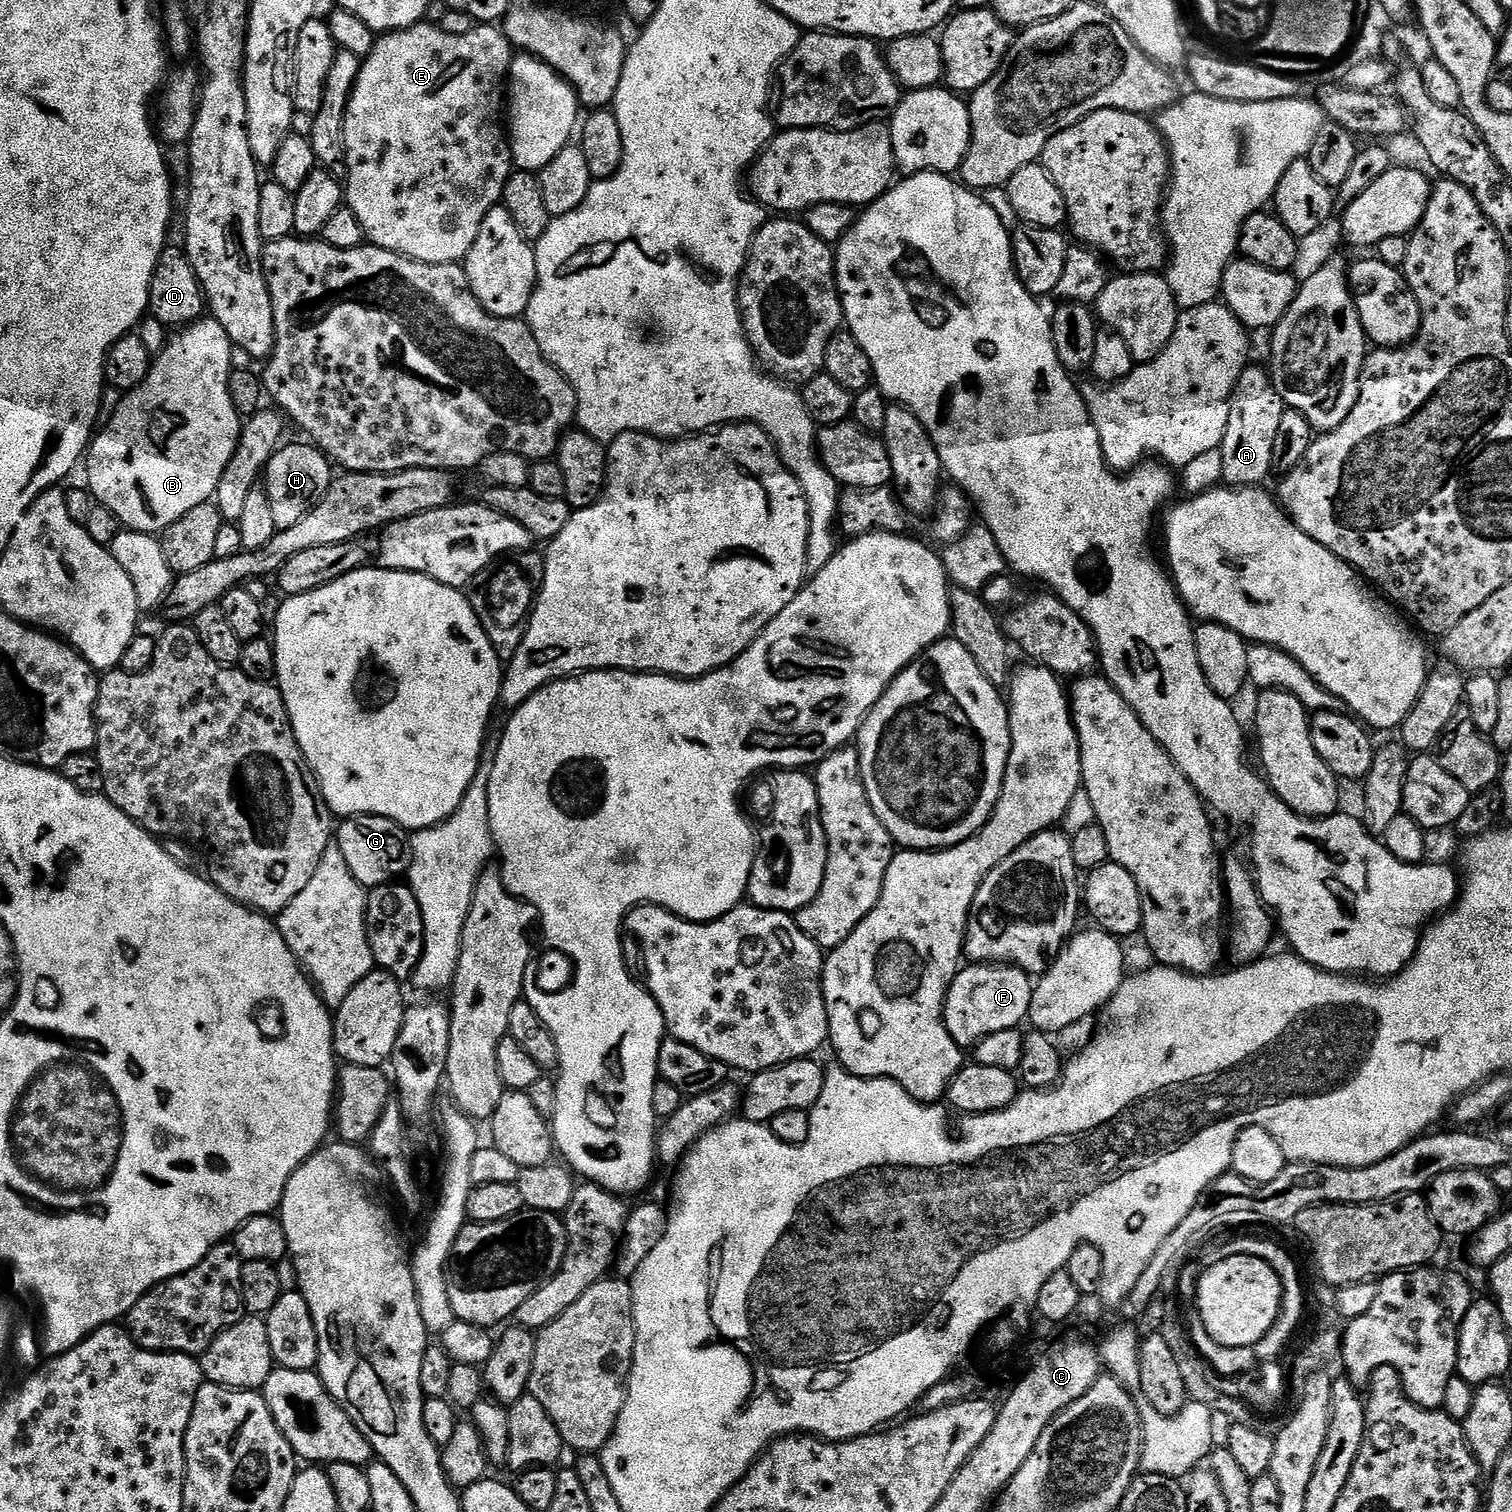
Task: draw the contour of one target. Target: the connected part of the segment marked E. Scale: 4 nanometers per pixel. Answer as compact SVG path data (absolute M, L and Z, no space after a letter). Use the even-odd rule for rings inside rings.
M421 22L409 28L399 28L396 32L383 33L370 54L363 57L360 73L350 94L350 102L346 106L344 166L348 181L345 179L342 187L346 206L354 214L354 218L358 218L358 226L362 226L365 241L371 247L390 250L423 264L460 264L467 256L470 246L474 246L474 238L478 238L478 230L482 230L486 214L503 201L504 187L514 171L510 140L501 120L502 105L506 100L504 87L514 49L504 37L503 31L496 26L474 26L470 34L446 34L435 23L428 23Z

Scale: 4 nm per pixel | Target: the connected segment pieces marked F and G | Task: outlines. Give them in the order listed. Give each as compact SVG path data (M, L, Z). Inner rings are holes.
M972 962L961 967L952 980L952 985L948 988L948 993L944 999L944 1025L950 1038L954 1038L954 1042L959 1044L961 1048L972 1050L975 1049L978 1042L982 1042L982 1038L990 1038L990 1034L998 1034L998 1030L1020 1028L1028 1020L1033 987L1033 977L1014 964L978 964Z
M350 816L341 819L334 832L334 842L342 850L346 866L350 866L350 874L358 878L365 890L399 881L412 864L412 842L409 833L385 816Z

